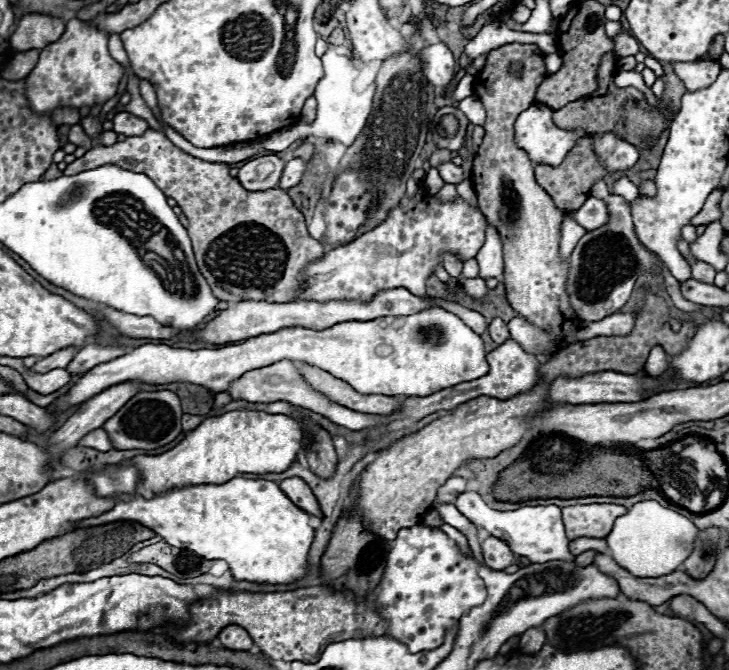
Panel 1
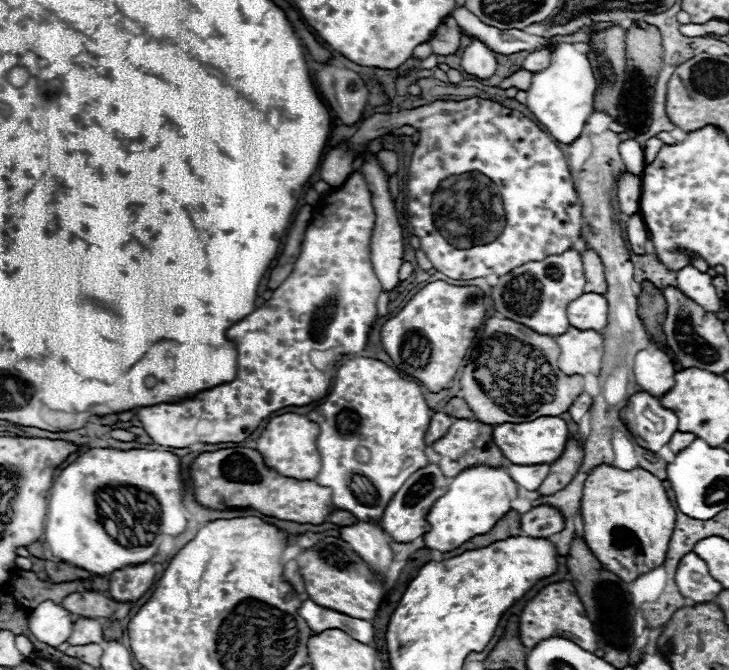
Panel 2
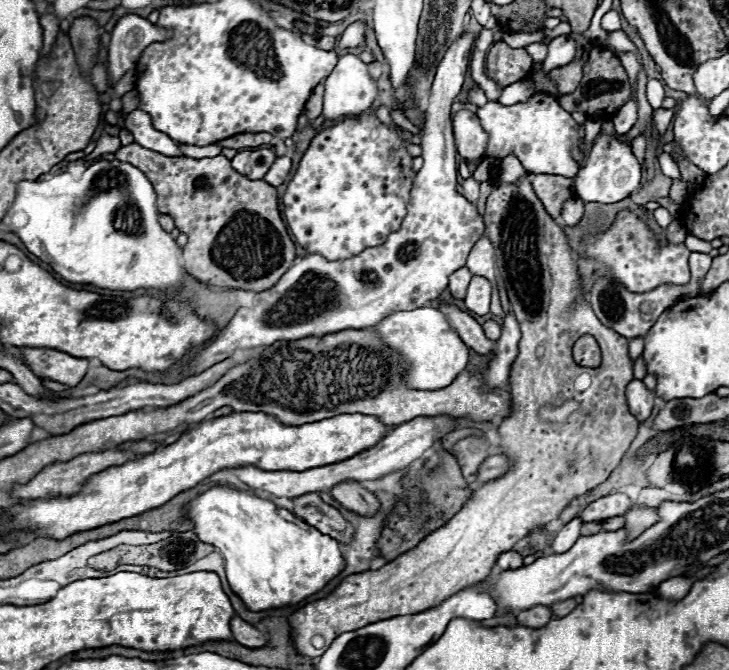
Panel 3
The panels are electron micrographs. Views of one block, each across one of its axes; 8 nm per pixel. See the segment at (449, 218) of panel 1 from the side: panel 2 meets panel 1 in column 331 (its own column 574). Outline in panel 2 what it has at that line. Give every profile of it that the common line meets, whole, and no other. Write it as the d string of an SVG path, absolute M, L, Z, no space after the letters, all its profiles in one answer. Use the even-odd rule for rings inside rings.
M566 250L540 262L526 262L500 276L498 284L492 288L496 312L544 336L558 336L568 330L570 322L566 310L572 300L580 298L580 294L584 294L584 268L580 252L576 250Z

